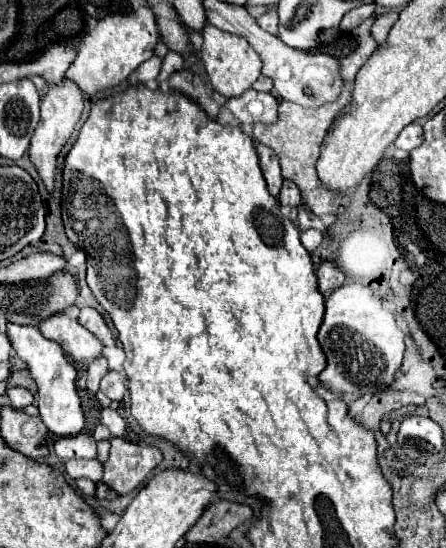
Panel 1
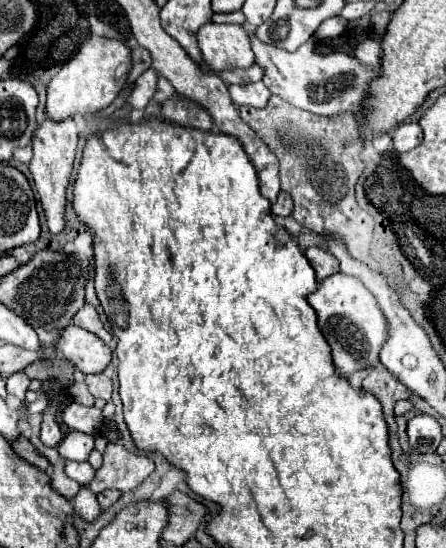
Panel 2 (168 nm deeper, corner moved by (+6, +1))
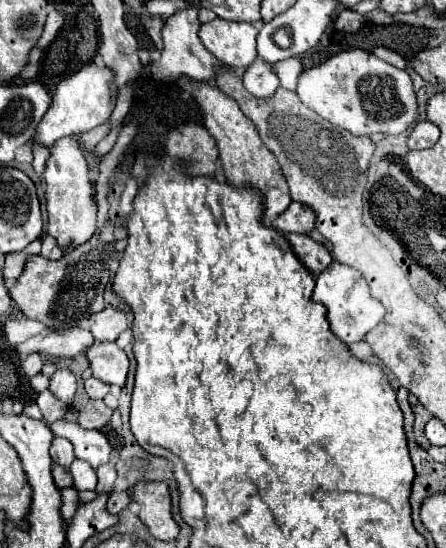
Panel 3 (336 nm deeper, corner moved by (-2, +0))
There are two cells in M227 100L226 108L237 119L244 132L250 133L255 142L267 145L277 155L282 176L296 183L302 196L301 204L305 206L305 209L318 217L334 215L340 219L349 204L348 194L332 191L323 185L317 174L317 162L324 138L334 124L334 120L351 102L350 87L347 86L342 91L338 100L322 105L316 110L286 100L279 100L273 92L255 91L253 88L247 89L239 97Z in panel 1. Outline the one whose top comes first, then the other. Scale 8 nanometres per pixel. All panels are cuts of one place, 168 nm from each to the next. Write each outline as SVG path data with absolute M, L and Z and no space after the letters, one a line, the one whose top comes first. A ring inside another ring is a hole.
M346 87L338 100L331 104L322 105L320 108L309 109L297 103L279 100L277 121L271 124L255 123L250 135L255 142L267 145L277 155L284 179L296 183L302 196L301 204L310 213L322 217L323 215L334 215L340 219L342 213L349 204L348 194L332 191L323 185L317 174L317 162L321 153L321 146L334 120L344 107L351 102L351 89Z
M250 88L243 95L227 100L226 108L237 119L244 132L250 133L255 123L271 124L277 121L279 98L273 92Z

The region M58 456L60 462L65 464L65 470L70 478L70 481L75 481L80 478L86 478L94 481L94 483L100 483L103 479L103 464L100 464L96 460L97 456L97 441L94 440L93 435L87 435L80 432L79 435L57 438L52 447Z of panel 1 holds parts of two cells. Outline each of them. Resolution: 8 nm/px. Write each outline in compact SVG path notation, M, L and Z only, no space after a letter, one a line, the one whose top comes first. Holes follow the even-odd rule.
M80 432L79 435L57 438L52 449L62 463L74 458L96 458L97 441L93 435Z
M74 458L65 461L65 470L70 478L70 481L75 481L80 478L86 478L100 483L103 479L103 464L100 464L95 458Z

